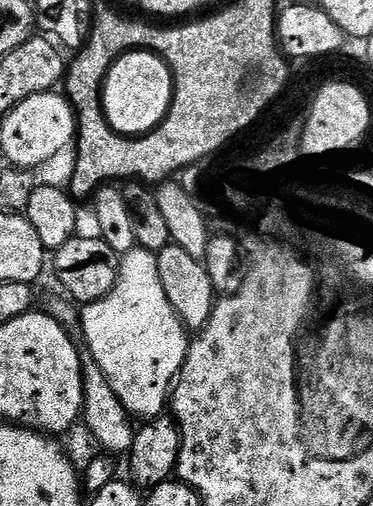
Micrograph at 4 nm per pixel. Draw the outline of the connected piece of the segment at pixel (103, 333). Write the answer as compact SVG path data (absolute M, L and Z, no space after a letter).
M138 247L123 253L114 290L110 290L106 298L83 305L82 308L84 340L88 343L87 355L100 367L102 374L106 374L114 394L118 394L118 402L122 402L129 416L141 416L141 421L144 422L151 422L165 415L170 404L170 393L179 377L180 368L184 365L190 343L185 324L162 288L156 255L155 252L147 252L146 249Z

